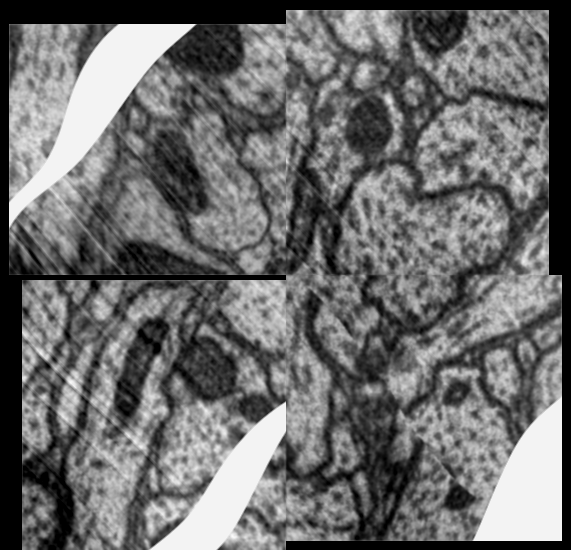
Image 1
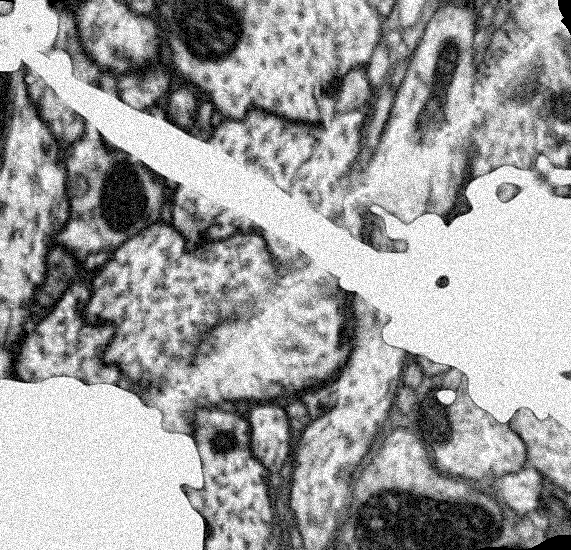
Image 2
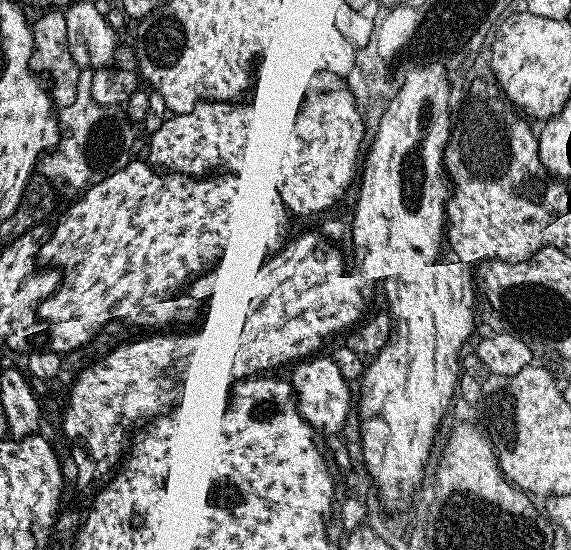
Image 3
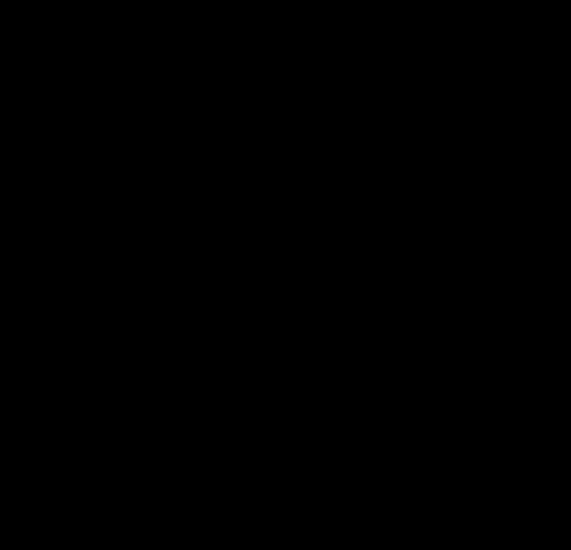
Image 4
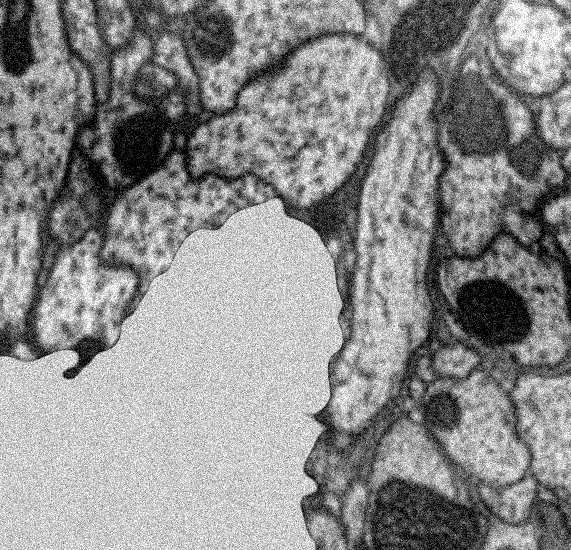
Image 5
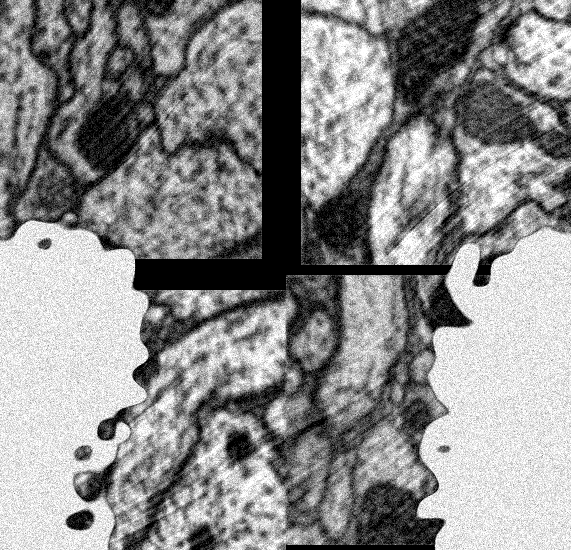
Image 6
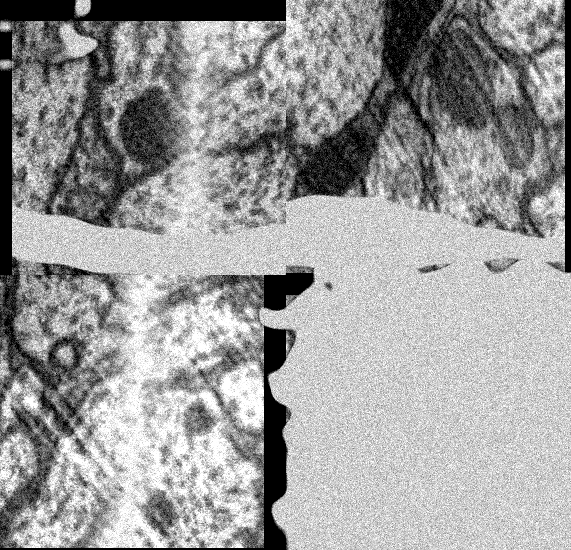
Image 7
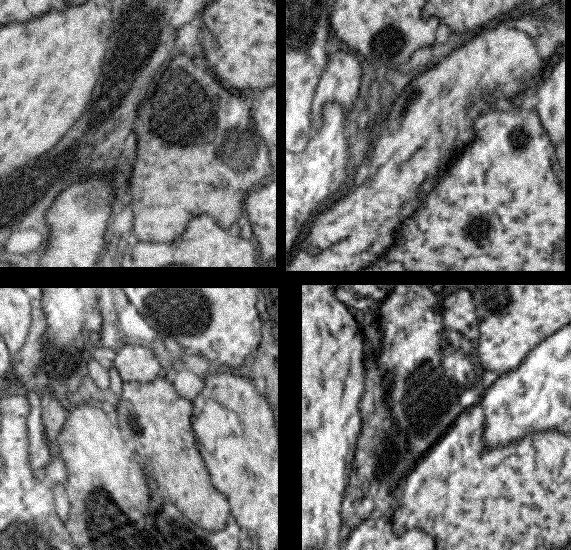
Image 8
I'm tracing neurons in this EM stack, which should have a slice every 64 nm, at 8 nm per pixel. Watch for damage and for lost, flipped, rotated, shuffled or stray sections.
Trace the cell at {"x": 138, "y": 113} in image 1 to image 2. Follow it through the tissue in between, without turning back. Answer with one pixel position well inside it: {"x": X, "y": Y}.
{"x": 413, "y": 376}

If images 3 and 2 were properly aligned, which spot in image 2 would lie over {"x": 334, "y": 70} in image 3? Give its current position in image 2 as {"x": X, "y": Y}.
{"x": 358, "y": 33}

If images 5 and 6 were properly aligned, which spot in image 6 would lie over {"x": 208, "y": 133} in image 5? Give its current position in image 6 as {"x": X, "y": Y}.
{"x": 171, "y": 104}

